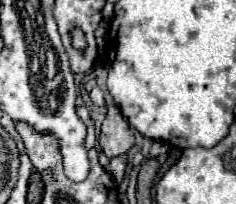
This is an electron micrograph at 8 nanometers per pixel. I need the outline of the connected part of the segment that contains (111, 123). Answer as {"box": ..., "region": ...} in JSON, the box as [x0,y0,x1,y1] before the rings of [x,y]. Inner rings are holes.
{"box":[100,106,134,158],"region":[[[108,106],[106,120],[102,122],[100,130],[100,148],[108,158],[126,154],[134,144],[134,130],[128,128],[120,110],[116,106]],[[126,126],[126,128],[124,128]]]}

